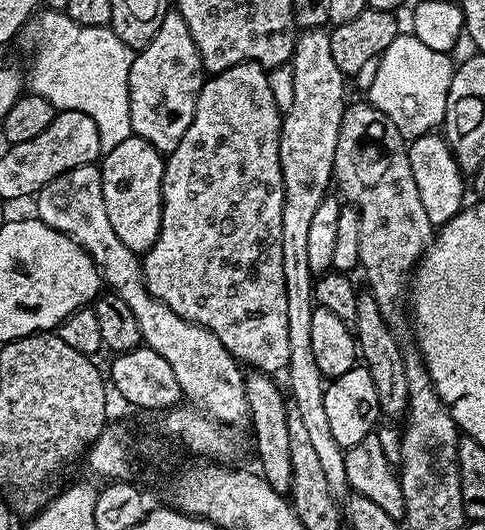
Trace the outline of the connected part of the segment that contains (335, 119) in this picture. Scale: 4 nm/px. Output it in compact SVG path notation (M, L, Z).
M321 28L303 29L296 37L290 63L295 79L295 97L292 106L283 113L280 130L280 170L284 178L284 215L280 217L280 247L284 257L284 290L288 297L288 366L285 379L290 379L288 396L292 407L300 410L316 455L328 478L328 490L335 498L351 491L348 474L344 470L346 454L332 438L328 414L324 411L327 381L316 366L312 355L312 314L315 310L314 282L316 275L308 268L308 237L313 215L327 196L333 181L336 145L339 142L340 122L346 109L343 73L333 61L329 31Z

